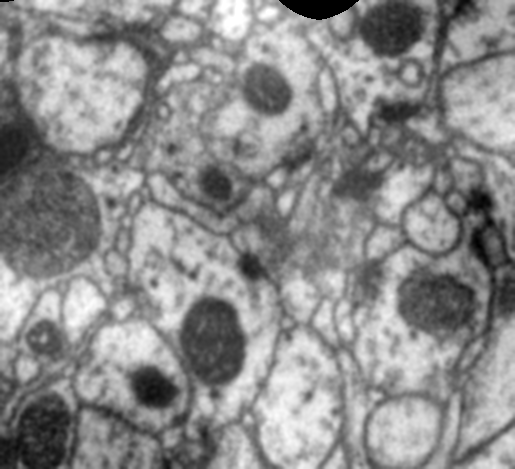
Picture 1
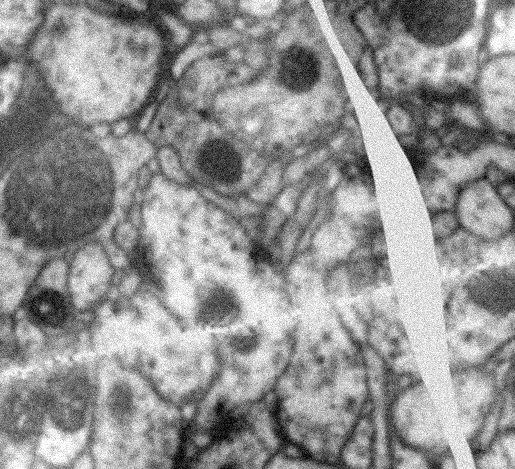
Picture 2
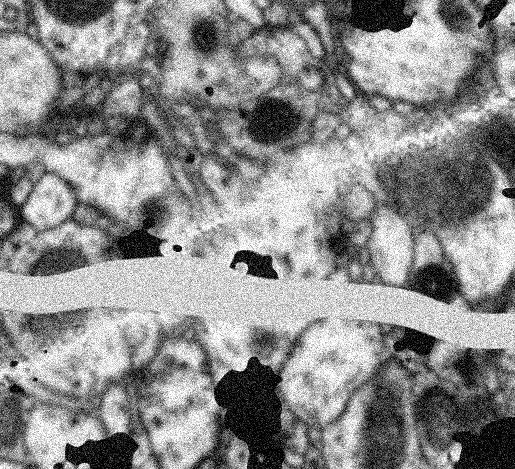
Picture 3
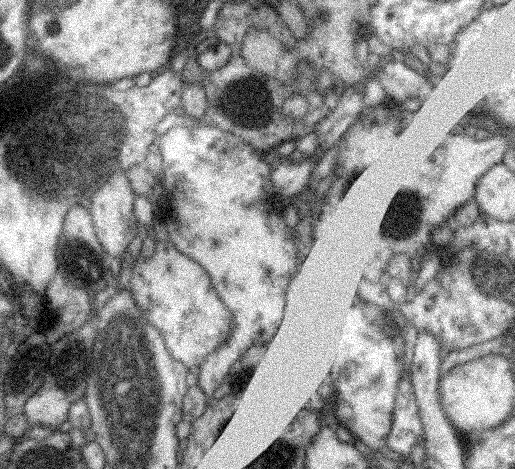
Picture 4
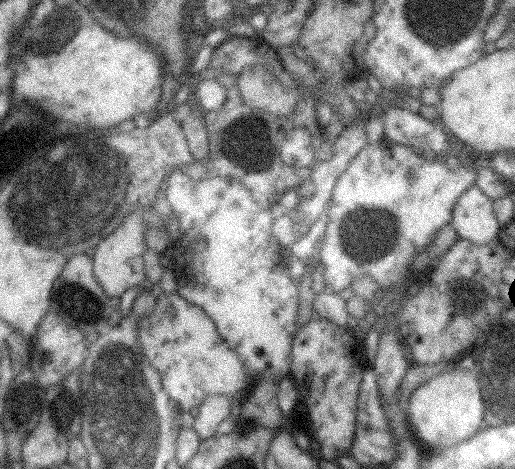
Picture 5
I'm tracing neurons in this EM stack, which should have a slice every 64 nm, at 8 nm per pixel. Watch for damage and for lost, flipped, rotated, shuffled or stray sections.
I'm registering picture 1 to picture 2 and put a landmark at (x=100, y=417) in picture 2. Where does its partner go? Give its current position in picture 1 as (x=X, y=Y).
(x=76, y=455)

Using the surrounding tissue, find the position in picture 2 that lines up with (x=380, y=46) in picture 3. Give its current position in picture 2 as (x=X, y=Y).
(x=119, y=63)

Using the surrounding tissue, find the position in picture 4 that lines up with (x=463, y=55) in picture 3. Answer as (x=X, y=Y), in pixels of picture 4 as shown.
(x=65, y=29)

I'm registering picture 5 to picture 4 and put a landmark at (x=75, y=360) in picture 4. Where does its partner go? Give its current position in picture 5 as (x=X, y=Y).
(x=69, y=399)

